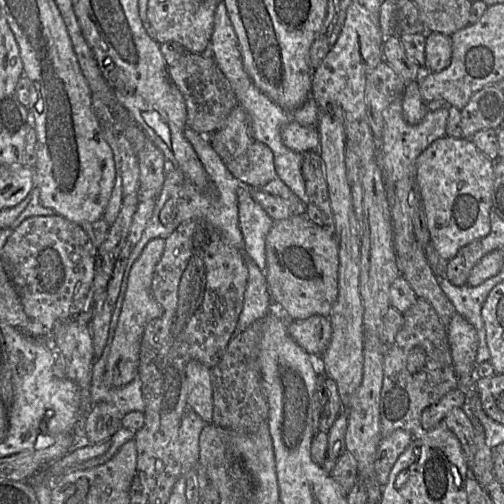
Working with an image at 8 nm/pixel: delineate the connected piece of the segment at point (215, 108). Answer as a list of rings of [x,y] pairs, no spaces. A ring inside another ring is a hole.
[[[185,52],[178,61],[168,66],[168,75],[184,97],[187,127],[202,135],[221,129],[230,112],[239,104],[229,80],[213,58],[204,53]]]

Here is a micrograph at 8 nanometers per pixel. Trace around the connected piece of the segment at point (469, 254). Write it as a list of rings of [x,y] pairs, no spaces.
[[[474,240],[461,247],[448,261],[445,277],[455,286],[466,285],[472,268],[484,255],[481,240]]]

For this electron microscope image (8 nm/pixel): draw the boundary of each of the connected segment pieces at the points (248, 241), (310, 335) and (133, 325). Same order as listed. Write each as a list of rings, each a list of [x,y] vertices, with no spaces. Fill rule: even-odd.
[[[240,183],[237,189],[239,227],[244,240],[242,252],[265,273],[267,267],[266,237],[274,220],[253,199],[252,189],[245,183]]]
[[[321,315],[288,321],[287,329],[296,343],[310,355],[323,355],[332,336],[329,317]]]
[[[154,238],[150,240],[131,267],[121,313],[103,376],[104,383],[108,387],[123,387],[138,375],[140,347],[146,325],[151,320],[162,316],[164,312],[152,291],[154,270],[164,249],[165,239]]]

